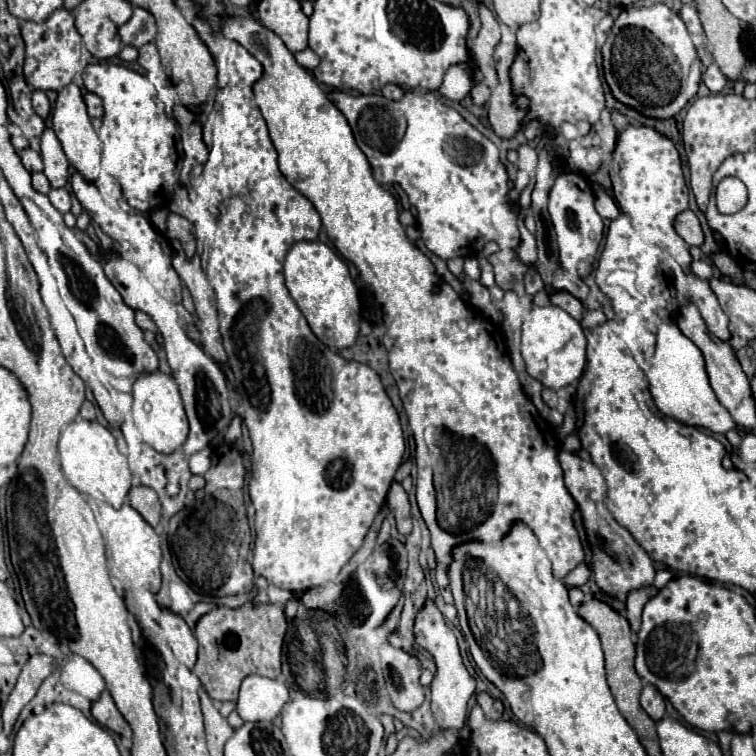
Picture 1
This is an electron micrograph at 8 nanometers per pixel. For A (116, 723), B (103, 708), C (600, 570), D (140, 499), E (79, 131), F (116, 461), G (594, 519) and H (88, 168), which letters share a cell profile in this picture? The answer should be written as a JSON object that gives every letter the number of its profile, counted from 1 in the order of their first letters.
{"A":1,"B":1,"C":2,"D":3,"E":4,"F":5,"G":2,"H":4}

